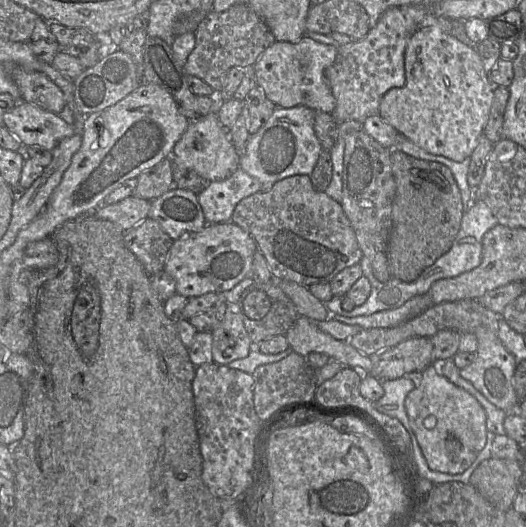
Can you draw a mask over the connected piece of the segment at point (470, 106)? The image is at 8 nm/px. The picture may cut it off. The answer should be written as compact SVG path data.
M438 27L419 28L407 42L405 76L403 87L392 88L382 97L378 115L428 153L455 162L470 158L488 122L495 89L476 50Z

